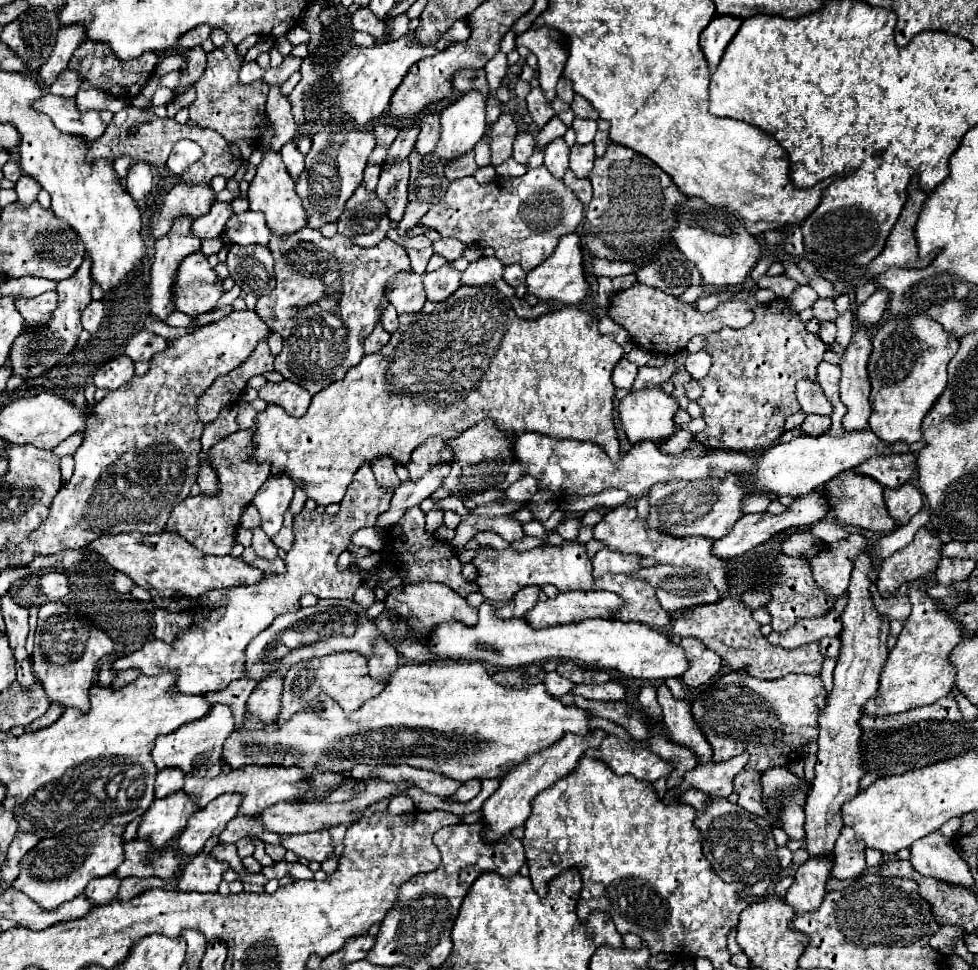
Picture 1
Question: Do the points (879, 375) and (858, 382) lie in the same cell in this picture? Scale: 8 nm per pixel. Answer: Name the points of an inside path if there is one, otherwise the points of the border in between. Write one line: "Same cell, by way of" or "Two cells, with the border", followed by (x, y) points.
Two cells, with the border (870, 429), (869, 419), (872, 415), (872, 405), (867, 363), (870, 352), (872, 352), (872, 337)

